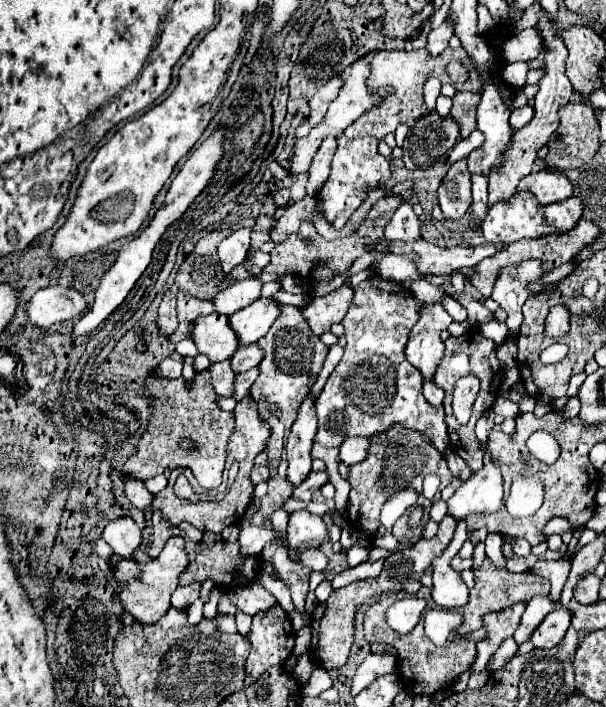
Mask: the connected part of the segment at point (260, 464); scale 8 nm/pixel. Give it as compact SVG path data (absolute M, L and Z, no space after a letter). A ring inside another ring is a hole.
M261 451L257 457L255 457L255 463L253 463L253 469L251 469L251 481L253 485L257 485L259 481L267 481L269 479L269 463L267 463L267 453Z

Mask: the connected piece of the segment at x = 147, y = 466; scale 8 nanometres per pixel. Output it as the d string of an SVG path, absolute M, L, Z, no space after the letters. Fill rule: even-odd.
M209 371L195 373L191 387L183 377L147 377L145 379L145 397L151 401L151 417L145 433L139 439L139 445L123 465L123 473L135 479L149 479L163 473L167 467L191 467L195 479L205 489L217 489L221 485L223 465L225 465L225 445L229 433L233 431L233 413L223 411L217 405L217 393L213 391ZM189 439L193 451L183 449L181 441Z

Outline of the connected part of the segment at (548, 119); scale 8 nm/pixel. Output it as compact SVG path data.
M545 9L539 11L539 21L535 25L543 37L543 49L545 49L545 75L541 77L539 81L539 91L535 95L535 115L531 119L529 125L525 125L521 131L517 131L505 153L503 153L503 161L499 167L495 167L491 173L489 173L489 203L487 207L493 207L495 203L499 201L509 201L509 197L515 193L519 181L531 173L531 165L535 161L535 153L539 151L539 147L543 147L551 133L557 129L559 125L559 117L557 117L557 111L559 107L563 107L571 93L573 93L573 87L571 87L571 81L567 79L565 75L565 59L567 59L567 47L563 45L563 41L557 37L557 31L555 31L555 21L549 17L549 13Z

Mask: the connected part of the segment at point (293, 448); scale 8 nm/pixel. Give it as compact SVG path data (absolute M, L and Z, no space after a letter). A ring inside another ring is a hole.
M309 393L299 411L293 427L287 435L287 479L299 485L311 471L311 445L317 433L317 415L315 415L315 395Z

